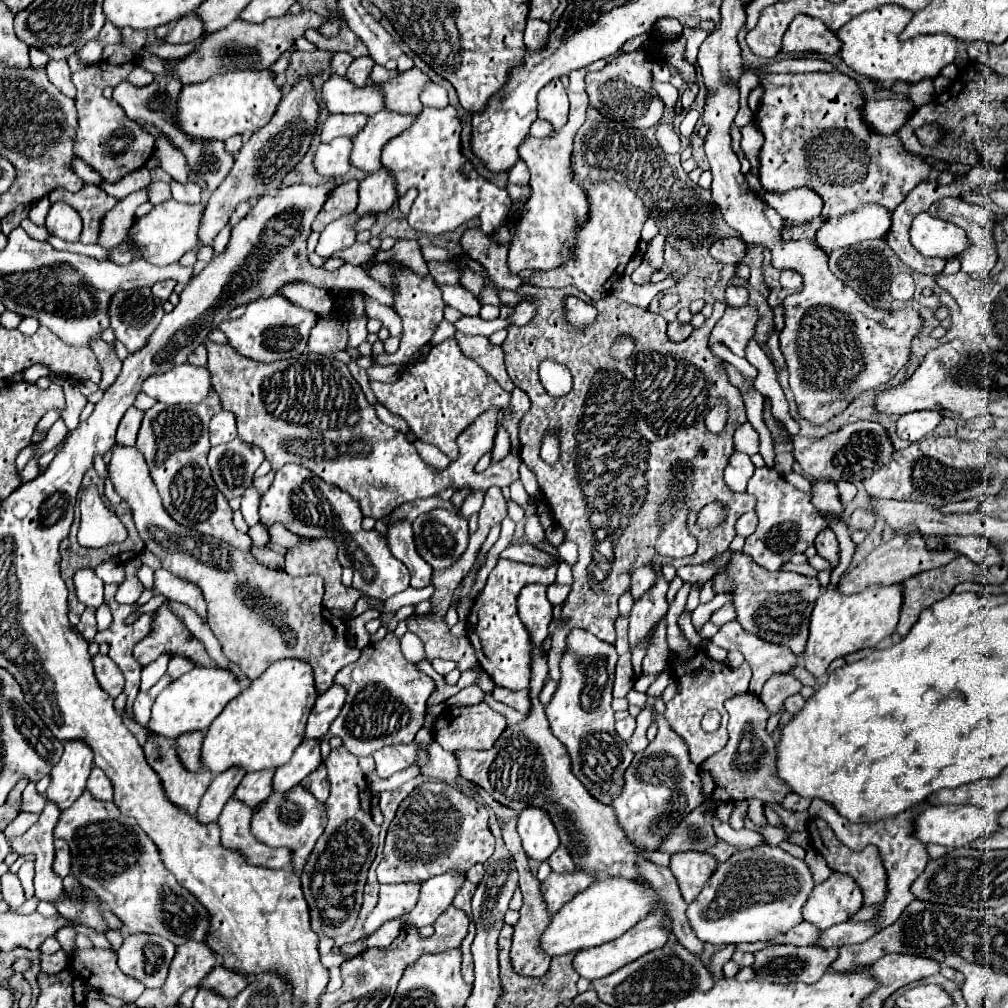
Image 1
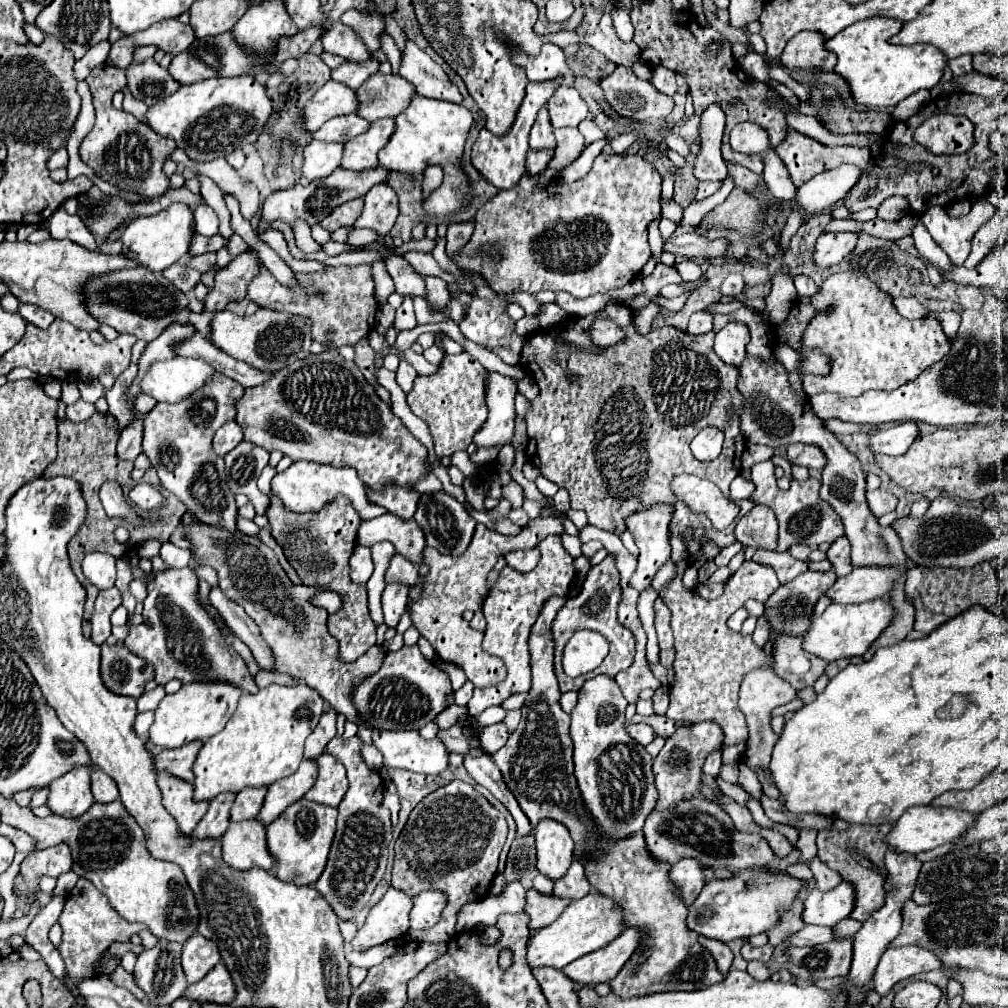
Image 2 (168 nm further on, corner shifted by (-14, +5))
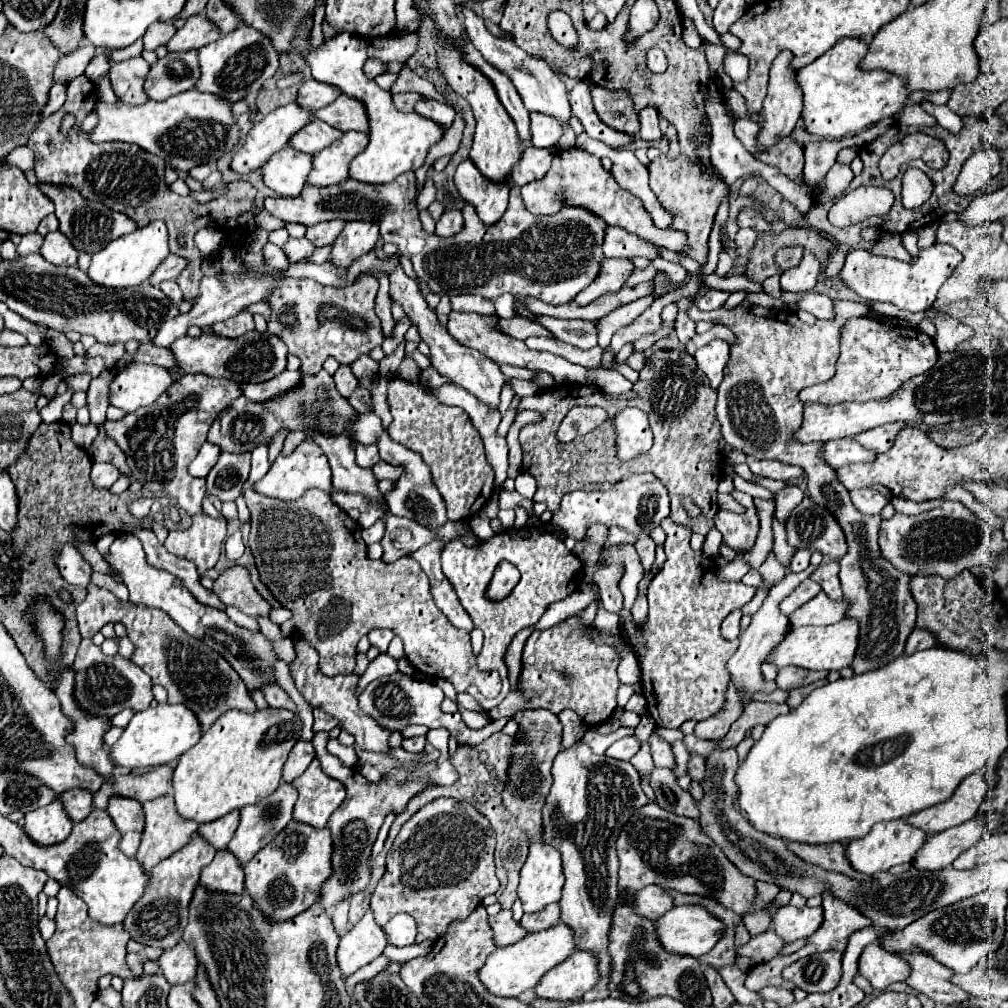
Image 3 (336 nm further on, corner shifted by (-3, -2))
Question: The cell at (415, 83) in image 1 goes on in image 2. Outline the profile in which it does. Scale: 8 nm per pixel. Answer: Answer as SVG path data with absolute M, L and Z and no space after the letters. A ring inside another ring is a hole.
M380 71L368 77L362 87L356 89L358 97L358 113L366 121L376 121L384 117L396 117L402 113L410 97L414 95L414 87L402 79L400 75L382 75Z

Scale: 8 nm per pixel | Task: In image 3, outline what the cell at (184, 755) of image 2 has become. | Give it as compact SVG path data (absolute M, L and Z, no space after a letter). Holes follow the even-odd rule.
M163 764L157 768L151 768L145 774L117 774L111 782L105 782L93 798L93 808L107 808L107 800L113 794L129 796L139 802L153 800L157 796L167 794L173 788L173 766Z

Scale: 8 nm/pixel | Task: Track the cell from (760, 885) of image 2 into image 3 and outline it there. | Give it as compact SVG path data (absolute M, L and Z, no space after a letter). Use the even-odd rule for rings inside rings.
M697 904L675 906L671 912L661 916L655 924L659 928L659 940L661 940L663 948L667 948L669 952L675 952L675 954L689 954L695 958L707 954L725 932L725 924L715 914L711 914L707 908L697 906Z

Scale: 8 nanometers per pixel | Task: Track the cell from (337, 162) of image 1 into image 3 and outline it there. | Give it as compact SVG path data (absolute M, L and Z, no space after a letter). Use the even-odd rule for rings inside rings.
M285 146L263 166L263 180L279 196L297 196L307 184L311 168L313 154L297 152L295 148Z

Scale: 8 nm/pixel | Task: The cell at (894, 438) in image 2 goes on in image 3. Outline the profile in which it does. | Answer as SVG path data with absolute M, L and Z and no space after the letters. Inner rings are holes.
M853 438L831 440L825 444L825 460L827 460L827 464L831 464L835 468L841 468L845 464L853 464L853 462L869 464L875 458L877 458L875 450L859 446Z

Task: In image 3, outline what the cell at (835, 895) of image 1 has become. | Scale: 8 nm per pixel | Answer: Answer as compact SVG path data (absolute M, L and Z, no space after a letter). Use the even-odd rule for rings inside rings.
M783 906L773 916L773 930L787 942L809 938L817 932L823 924L823 906L817 908L797 908L797 906Z

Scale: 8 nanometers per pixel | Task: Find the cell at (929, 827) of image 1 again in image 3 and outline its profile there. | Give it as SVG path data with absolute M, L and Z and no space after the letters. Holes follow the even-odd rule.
M899 818L899 820L875 824L875 828L871 828L871 832L867 836L851 840L849 846L845 848L845 854L847 854L849 864L855 870L873 876L877 872L887 872L891 866L911 862L915 858L915 854L919 852L919 848L925 844L925 840L927 840L925 830L909 824L905 818Z

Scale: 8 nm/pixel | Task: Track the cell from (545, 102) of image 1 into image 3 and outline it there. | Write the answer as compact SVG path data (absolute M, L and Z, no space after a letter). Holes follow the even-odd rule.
M531 112L531 144L535 148L551 148L561 138L561 134L569 128L569 122L561 122L559 118Z

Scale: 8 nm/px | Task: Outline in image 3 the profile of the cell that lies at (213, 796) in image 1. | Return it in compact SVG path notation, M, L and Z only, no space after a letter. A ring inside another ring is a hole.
M193 834L187 846L177 850L169 858L161 860L151 870L151 884L147 886L143 900L135 904L135 908L127 914L127 920L123 922L133 940L165 950L181 940L183 928L187 924L187 904L191 900L191 890L195 890L203 866L207 866L213 860L215 852L217 850L207 842L207 838Z

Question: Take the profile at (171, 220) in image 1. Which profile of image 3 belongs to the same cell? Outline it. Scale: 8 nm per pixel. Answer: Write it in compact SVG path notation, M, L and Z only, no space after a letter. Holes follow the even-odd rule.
M153 220L151 224L125 234L117 240L111 240L103 250L93 254L91 266L87 274L91 274L91 280L103 286L111 288L121 288L121 286L137 286L145 282L157 266L167 258L169 254L169 234L167 234L167 224L161 220Z

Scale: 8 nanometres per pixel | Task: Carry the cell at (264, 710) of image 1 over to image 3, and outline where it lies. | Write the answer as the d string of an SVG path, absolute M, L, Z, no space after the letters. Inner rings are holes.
M267 706L255 712L233 708L223 712L223 716L201 736L199 744L177 760L179 764L173 774L177 812L183 818L203 824L271 796L281 784L283 764L291 748L299 742L301 728L301 718L287 708Z

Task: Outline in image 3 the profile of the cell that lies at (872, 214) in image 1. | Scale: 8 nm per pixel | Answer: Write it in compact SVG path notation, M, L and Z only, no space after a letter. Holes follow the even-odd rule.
M805 250L803 260L797 266L793 266L781 274L781 288L789 290L789 292L813 290L819 274L821 274L819 258L815 254L811 254L809 250Z

